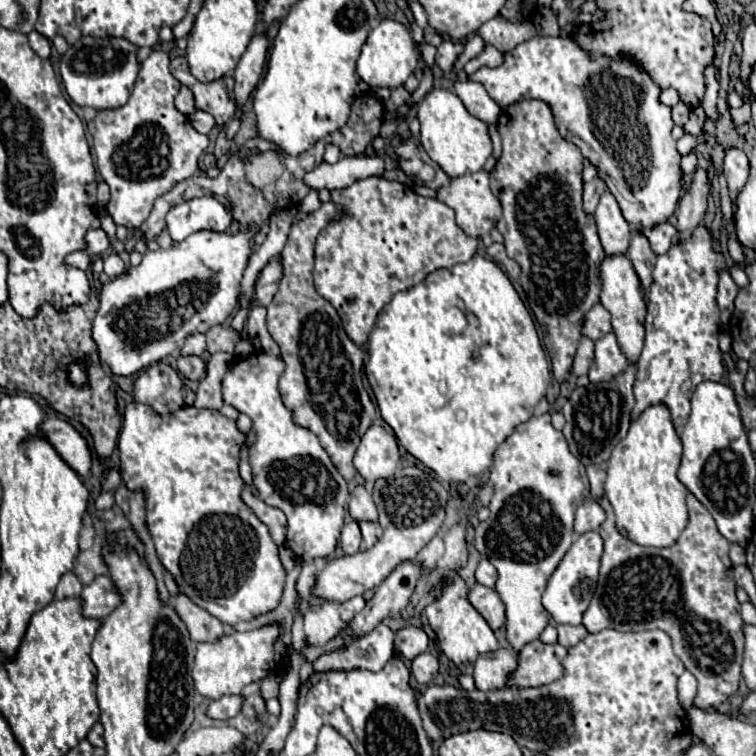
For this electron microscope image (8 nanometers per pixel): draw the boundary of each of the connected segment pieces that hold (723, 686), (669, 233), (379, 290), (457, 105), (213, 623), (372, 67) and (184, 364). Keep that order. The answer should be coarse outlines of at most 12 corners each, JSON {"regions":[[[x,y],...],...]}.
{"regions":[[[606,473],[588,633],[664,631],[694,707],[740,683],[744,621],[724,539],[688,493],[670,549],[618,533]],[[668,221],[646,231],[656,255],[670,249],[676,227]],[[384,177],[332,191],[314,287],[356,345],[398,291],[478,241]],[[452,91],[418,103],[424,151],[448,177],[480,171],[488,125]],[[186,595],[174,599],[192,641],[218,641],[224,625]],[[384,19],[368,35],[358,75],[400,87],[418,65],[410,31]],[[178,355],[178,371],[198,381],[206,363],[198,355]]]}

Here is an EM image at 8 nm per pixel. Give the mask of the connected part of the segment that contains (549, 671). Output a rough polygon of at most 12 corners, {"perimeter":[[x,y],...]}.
{"perimeter":[[532,641],[518,653],[514,687],[562,677],[566,647]]}

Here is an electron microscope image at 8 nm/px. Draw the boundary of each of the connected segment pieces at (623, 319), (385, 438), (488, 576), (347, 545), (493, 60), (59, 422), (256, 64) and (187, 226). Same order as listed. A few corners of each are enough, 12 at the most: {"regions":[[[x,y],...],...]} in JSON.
{"regions":[[[626,255],[606,257],[600,303],[628,363],[644,341],[644,289]],[[372,425],[354,455],[366,481],[394,475],[396,439]],[[484,557],[476,569],[480,585],[494,587],[496,567]],[[356,521],[342,527],[340,547],[346,555],[360,547],[360,527]],[[492,45],[474,57],[464,71],[476,73],[480,67],[498,67],[502,53]],[[46,419],[42,431],[60,457],[88,475],[88,441],[66,419]],[[256,33],[234,69],[234,95],[242,105],[264,71],[268,37]],[[212,195],[166,217],[174,241],[200,229],[226,231],[230,209]]]}

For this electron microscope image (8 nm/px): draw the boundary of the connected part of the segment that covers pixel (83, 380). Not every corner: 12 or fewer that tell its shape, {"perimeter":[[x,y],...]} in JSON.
{"perimeter":[[78,363],[66,369],[70,385],[86,387],[86,371]]}

